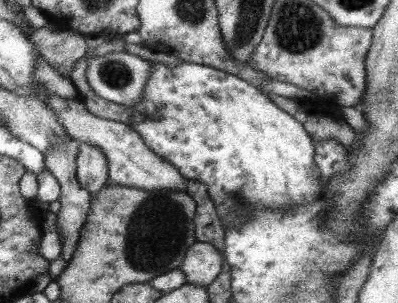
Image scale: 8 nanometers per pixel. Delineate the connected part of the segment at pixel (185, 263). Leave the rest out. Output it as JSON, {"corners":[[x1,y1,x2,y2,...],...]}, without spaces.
{"corners":[[196,241,186,250,179,271,188,285,208,287,220,274,223,261,213,245]]}

